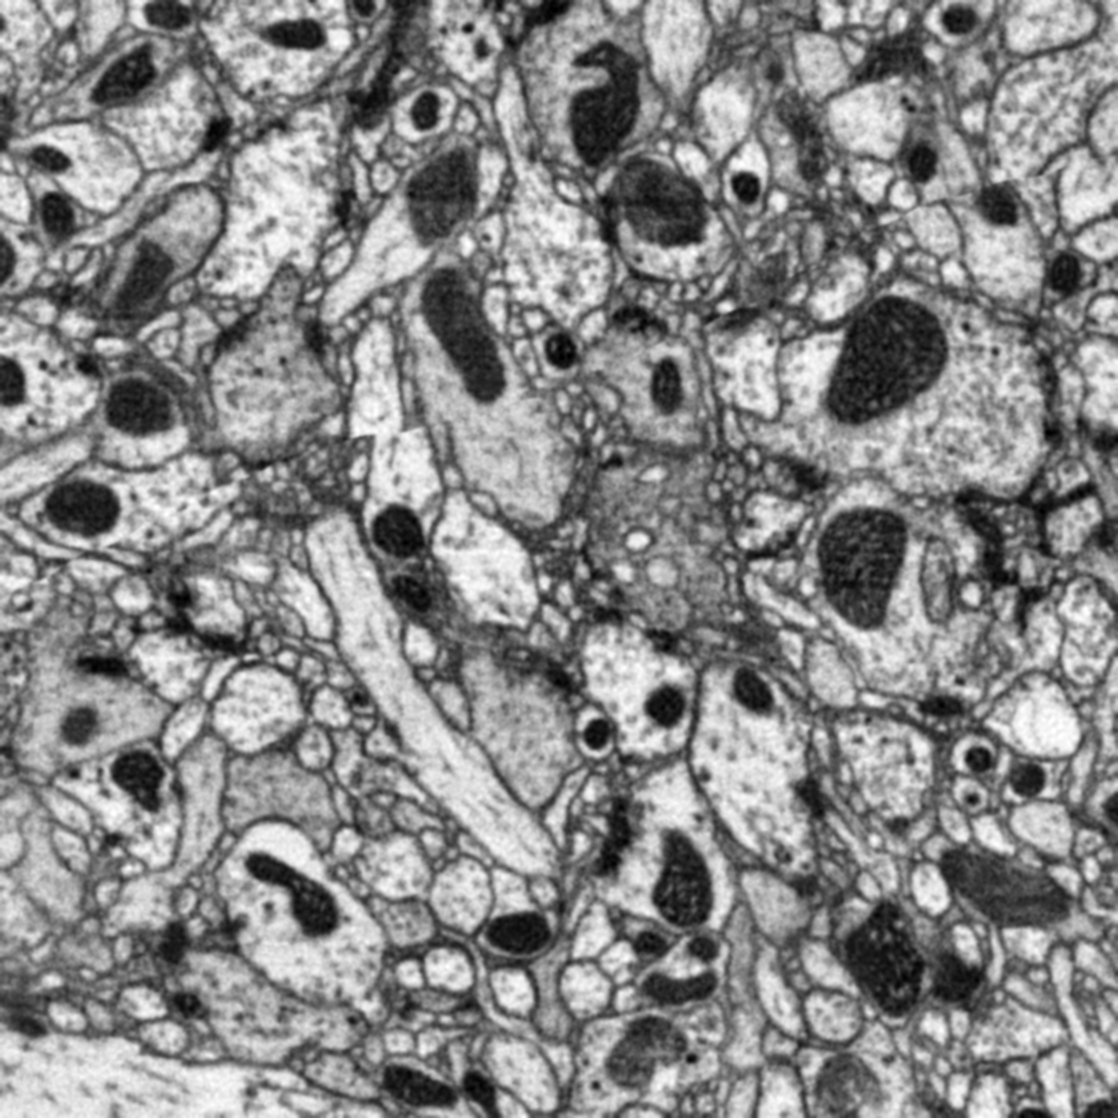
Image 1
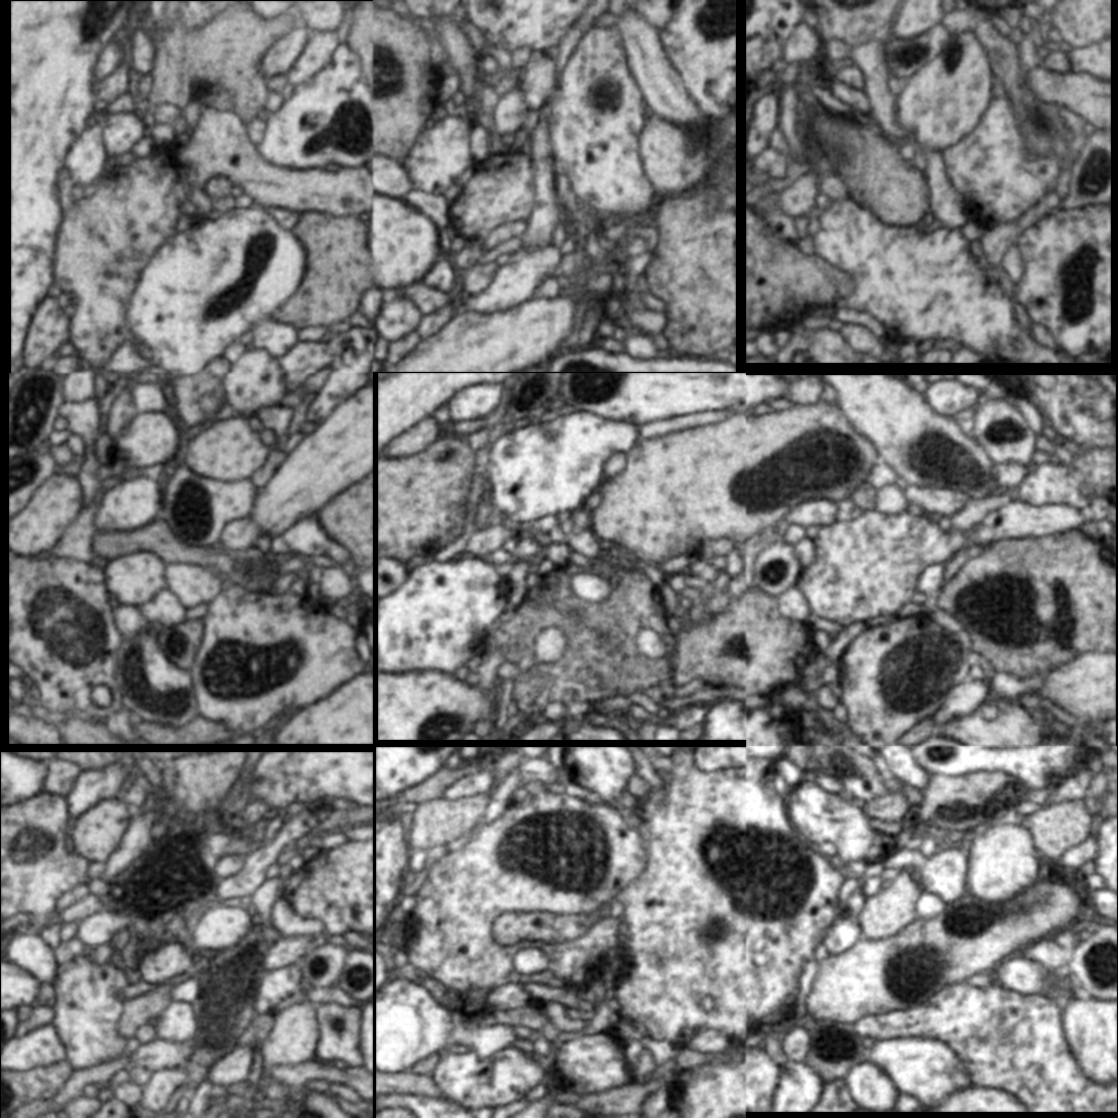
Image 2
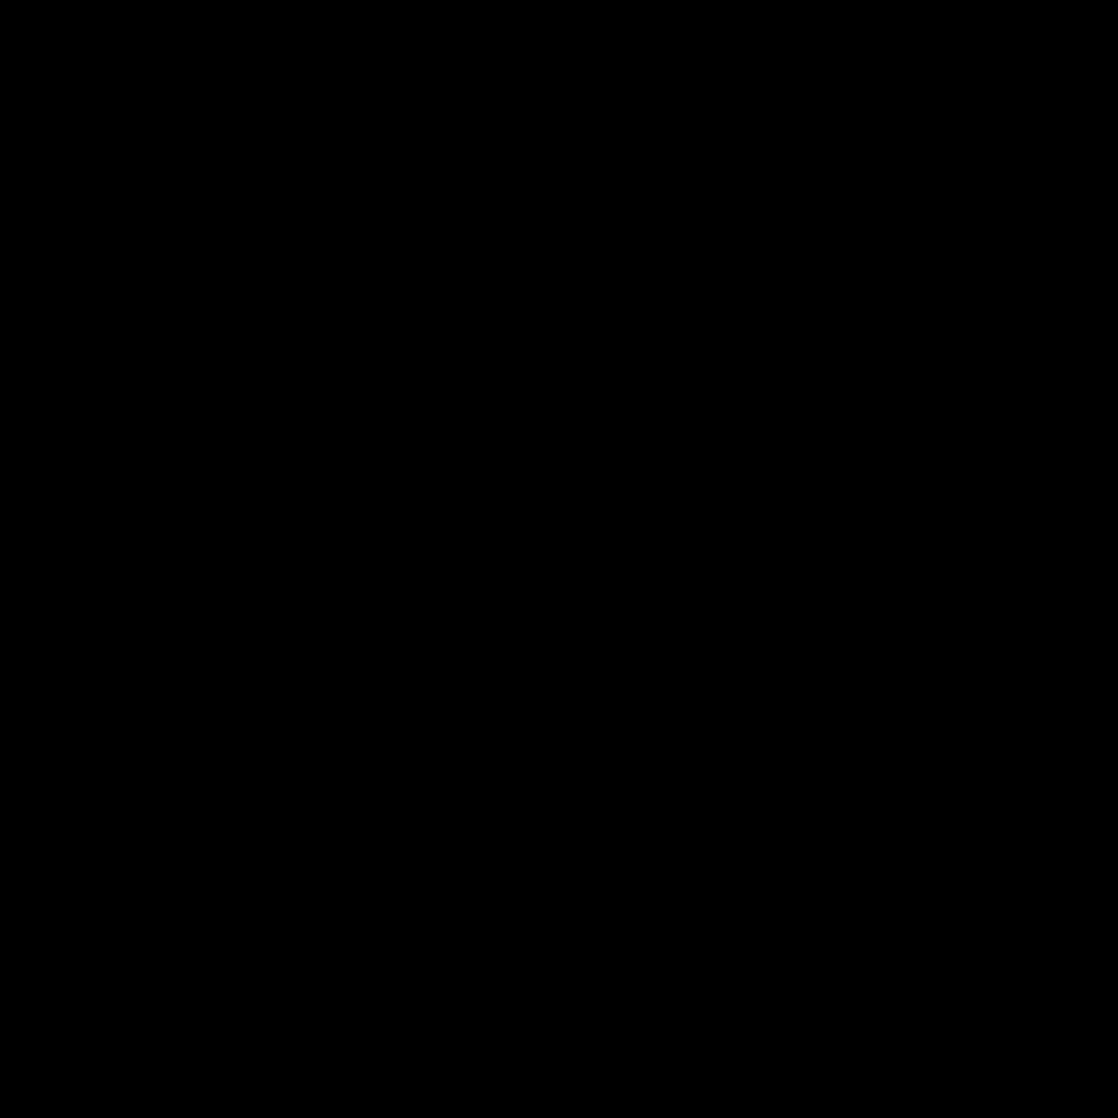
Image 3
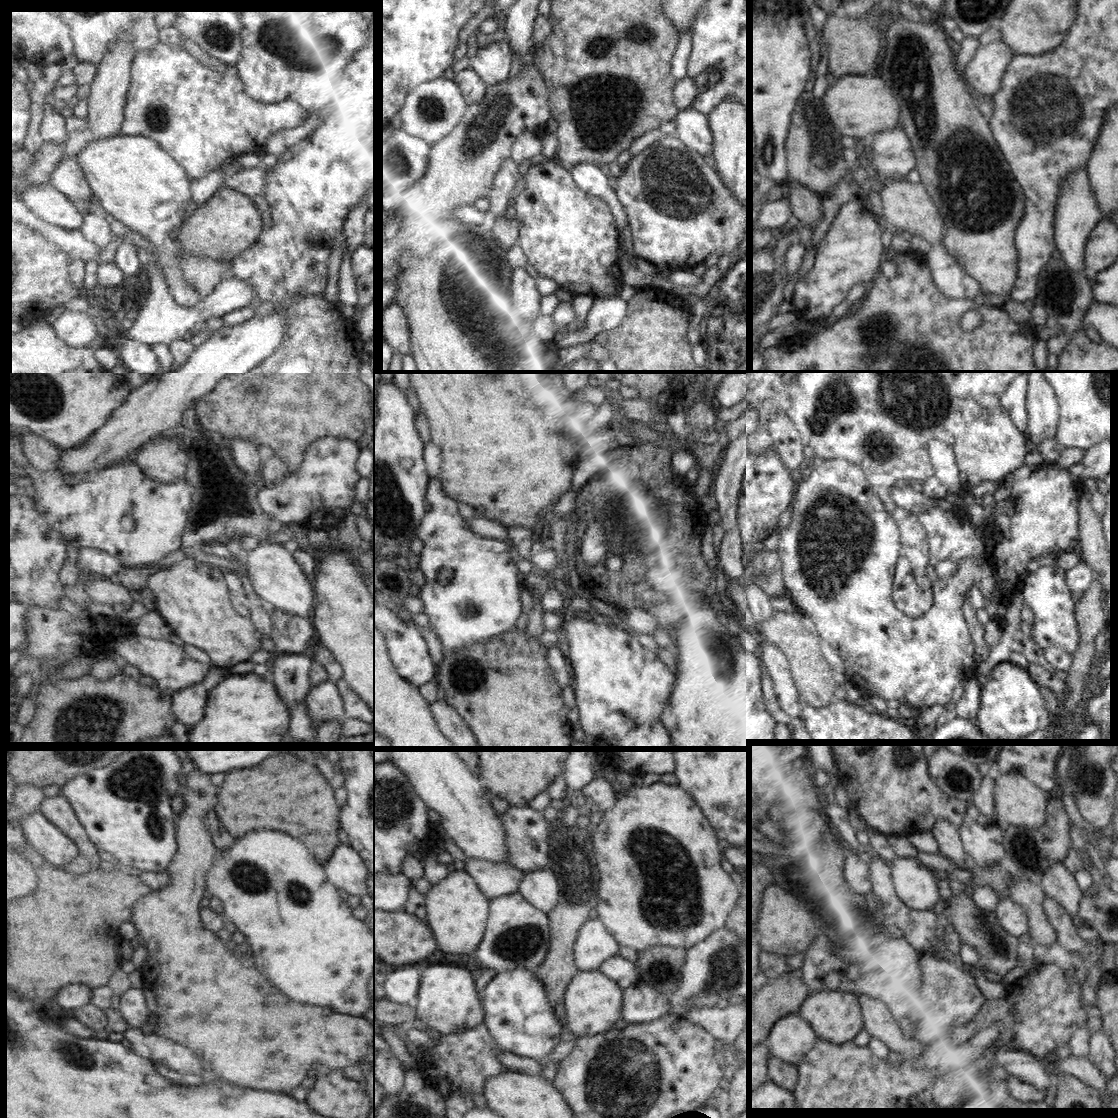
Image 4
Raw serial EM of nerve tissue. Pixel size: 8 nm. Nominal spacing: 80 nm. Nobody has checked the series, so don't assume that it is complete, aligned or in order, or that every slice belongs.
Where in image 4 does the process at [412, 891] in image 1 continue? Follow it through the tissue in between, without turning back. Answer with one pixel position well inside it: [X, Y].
[387, 891]

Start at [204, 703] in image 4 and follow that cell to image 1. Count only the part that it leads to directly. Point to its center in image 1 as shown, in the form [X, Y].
[186, 726]

